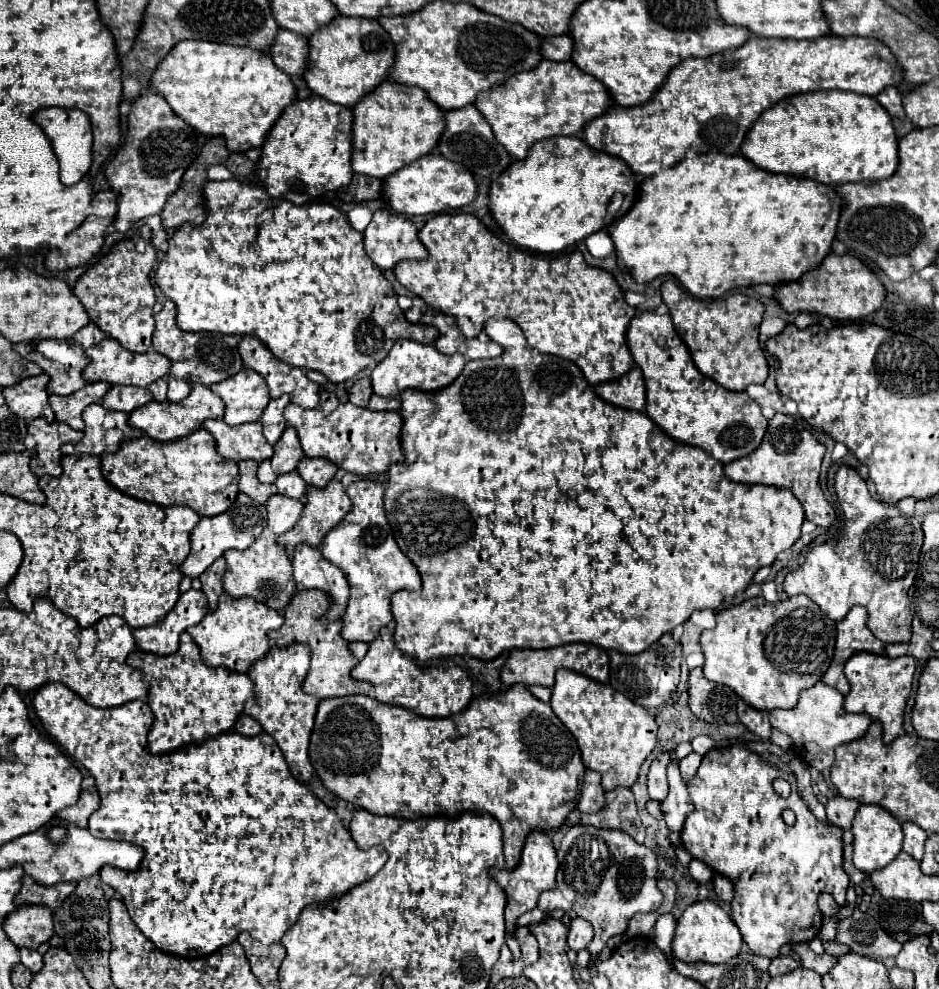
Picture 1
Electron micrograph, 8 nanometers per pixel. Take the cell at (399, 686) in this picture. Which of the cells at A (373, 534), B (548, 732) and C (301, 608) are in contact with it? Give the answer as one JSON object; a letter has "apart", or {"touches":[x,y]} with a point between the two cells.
{"A":{"touches":[379,633]},"B":{"touches":[420,714]},"C":{"touches":[360,680]}}

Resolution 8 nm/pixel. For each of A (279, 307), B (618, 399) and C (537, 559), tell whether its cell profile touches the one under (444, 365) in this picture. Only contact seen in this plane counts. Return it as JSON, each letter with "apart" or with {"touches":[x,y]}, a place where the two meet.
{"A":{"touches":[398,340]},"B":"apart","C":{"touches":[434,390]}}

